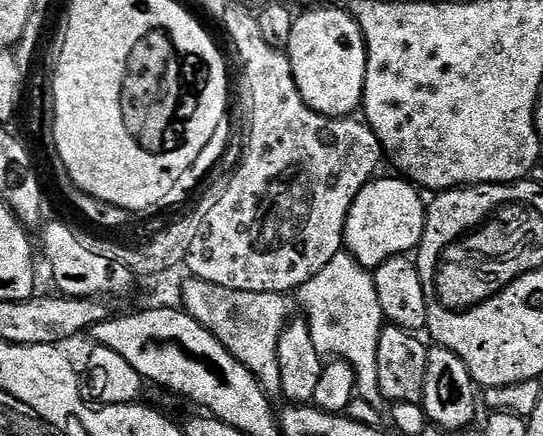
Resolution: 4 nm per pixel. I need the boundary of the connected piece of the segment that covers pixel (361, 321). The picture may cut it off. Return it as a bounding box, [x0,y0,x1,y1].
[299,253,383,408]

